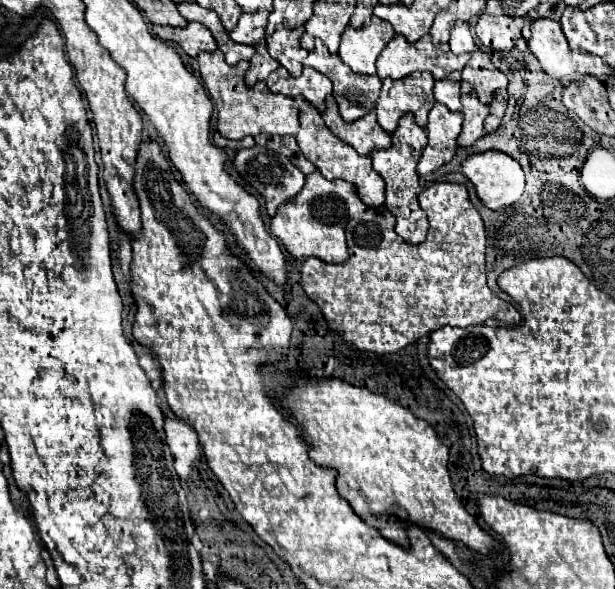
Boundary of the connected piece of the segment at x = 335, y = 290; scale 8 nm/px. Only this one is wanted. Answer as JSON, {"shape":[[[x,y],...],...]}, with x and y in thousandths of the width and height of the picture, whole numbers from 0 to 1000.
{"shape":[[[714,309],[694,316],[681,329],[681,346],[698,370],[698,397],[688,414],[668,418],[642,394],[642,367],[626,353],[600,353],[593,363],[567,374],[564,414],[567,438],[561,448],[532,448],[519,438],[499,438],[489,452],[489,479],[506,509],[512,509],[538,560],[558,567],[558,574],[587,598],[633,601],[659,591],[662,584],[698,570],[707,557],[746,553],[759,557],[785,550],[792,540],[815,543],[841,553],[847,547],[844,526],[808,506],[792,486],[789,469],[789,414],[792,397],[776,353],[766,346],[759,319],[753,312]]]}

